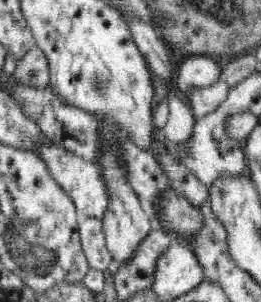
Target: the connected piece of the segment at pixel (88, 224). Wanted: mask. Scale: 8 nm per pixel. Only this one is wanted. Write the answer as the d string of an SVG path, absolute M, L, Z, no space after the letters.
M88 217L78 224L82 250L85 252L91 269L104 271L109 268L113 258L106 246L102 220Z

